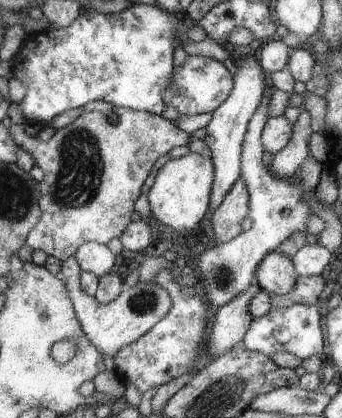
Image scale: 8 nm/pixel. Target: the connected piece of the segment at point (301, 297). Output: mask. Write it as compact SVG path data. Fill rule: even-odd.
M298 277L294 289L288 295L274 295L270 293L272 309L288 309L292 305L308 305L312 307L324 287L324 279L320 277Z

